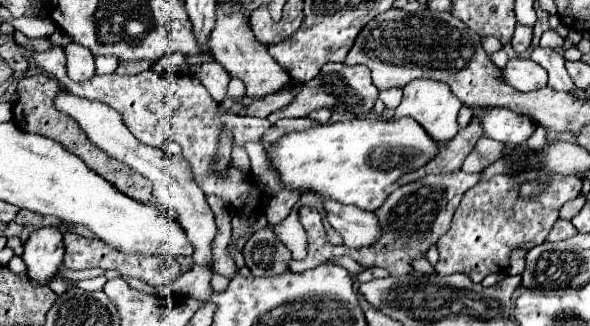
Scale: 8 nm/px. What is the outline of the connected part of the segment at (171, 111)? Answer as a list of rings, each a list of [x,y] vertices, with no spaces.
[[[51,44],[51,48],[37,52],[31,50],[31,58],[35,64],[47,72],[51,78],[55,78],[65,90],[71,94],[103,102],[111,108],[115,108],[121,116],[125,126],[133,132],[137,140],[149,146],[163,146],[163,142],[177,142],[183,148],[183,156],[189,160],[195,182],[205,194],[215,194],[219,196],[227,206],[235,208],[243,216],[255,214],[259,208],[263,210],[265,204],[261,204],[261,194],[251,196],[251,190],[255,188],[249,180],[247,174],[239,168],[227,168],[227,172],[217,174],[213,170],[213,164],[217,160],[217,148],[219,148],[219,138],[227,130],[233,136],[235,146],[245,146],[247,142],[257,142],[263,144],[265,150],[271,150],[275,146],[273,142],[267,144],[263,142],[265,130],[271,126],[267,118],[257,118],[257,116],[239,116],[223,110],[207,92],[207,88],[201,84],[201,80],[195,74],[181,74],[181,76],[161,76],[153,70],[139,72],[135,76],[117,76],[117,74],[107,74],[107,76],[93,76],[85,82],[73,82],[67,76],[65,70],[65,52],[61,46]]]

